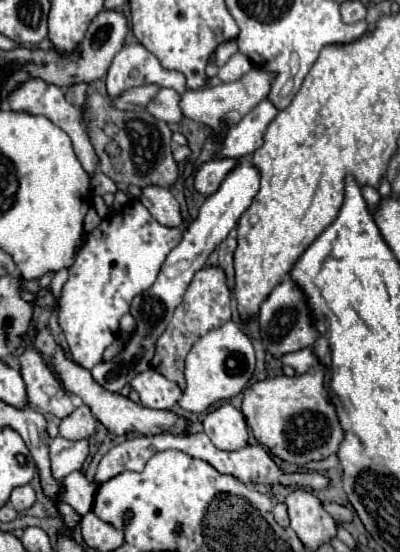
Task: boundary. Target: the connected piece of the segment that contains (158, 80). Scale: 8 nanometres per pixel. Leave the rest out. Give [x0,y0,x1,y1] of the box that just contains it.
[106,44,186,98]

